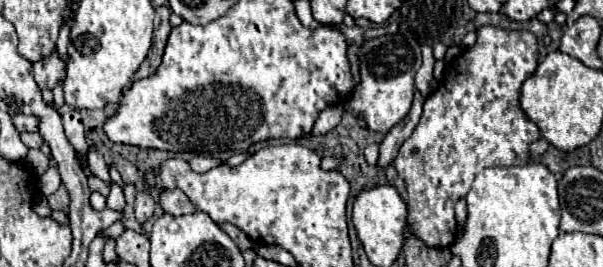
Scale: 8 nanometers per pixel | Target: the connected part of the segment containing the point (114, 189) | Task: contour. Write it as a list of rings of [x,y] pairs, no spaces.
[[[113,182],[113,186],[111,186],[111,192],[109,192],[109,196],[107,196],[107,208],[111,208],[111,210],[117,210],[117,212],[123,212],[123,208],[125,208],[125,198],[123,198],[123,190]]]

